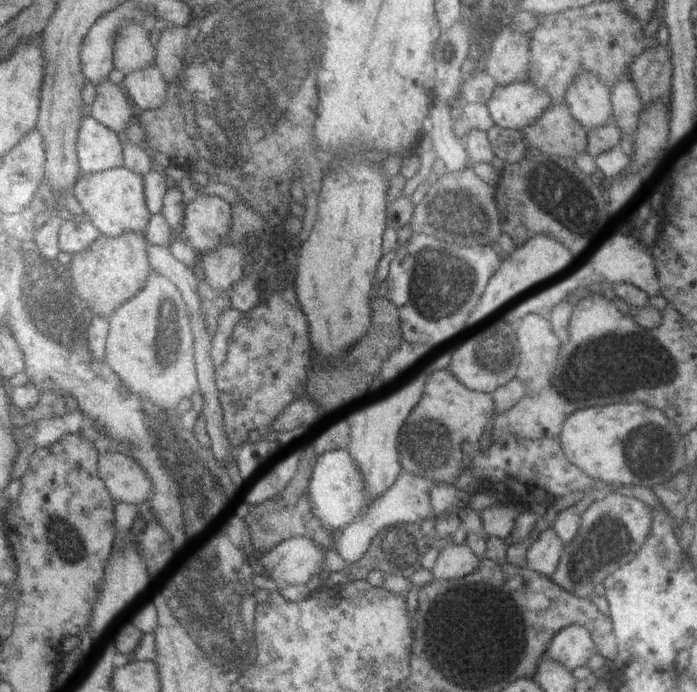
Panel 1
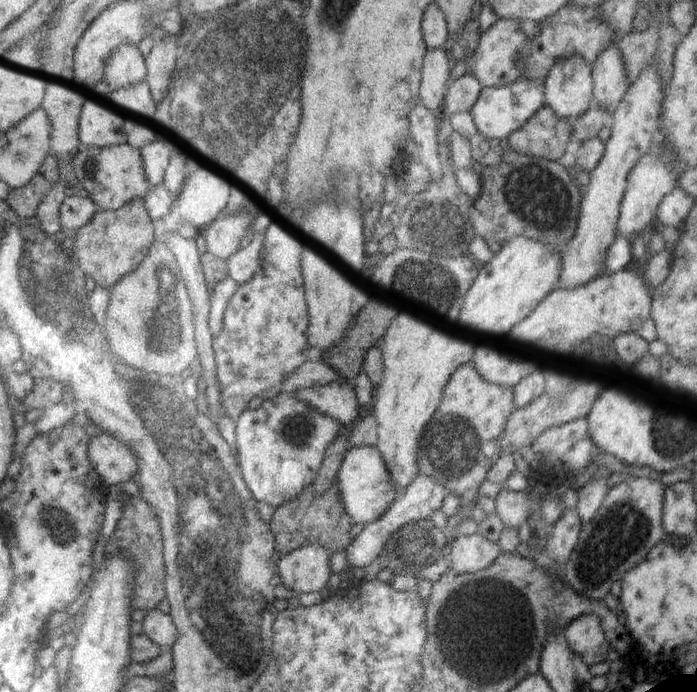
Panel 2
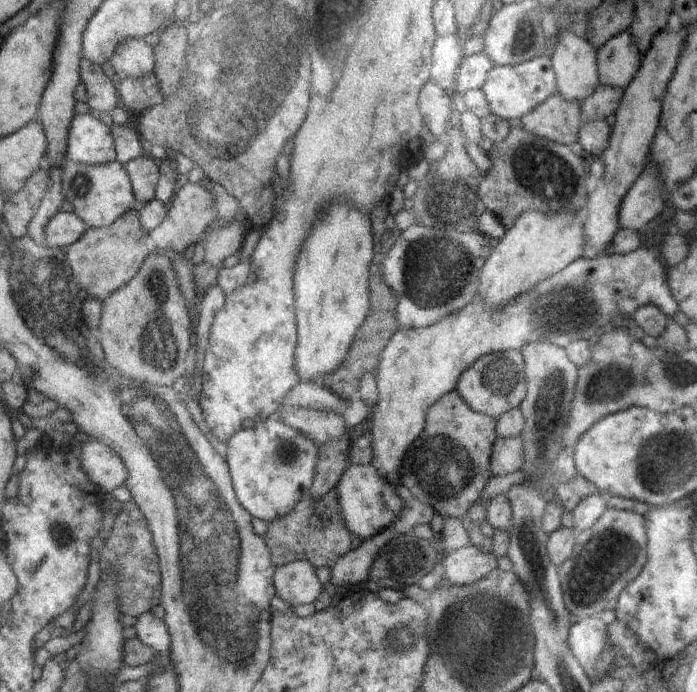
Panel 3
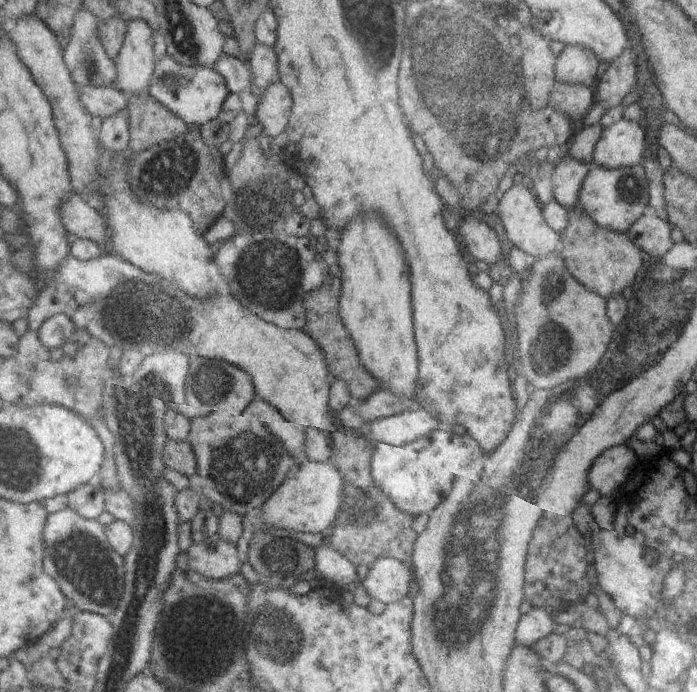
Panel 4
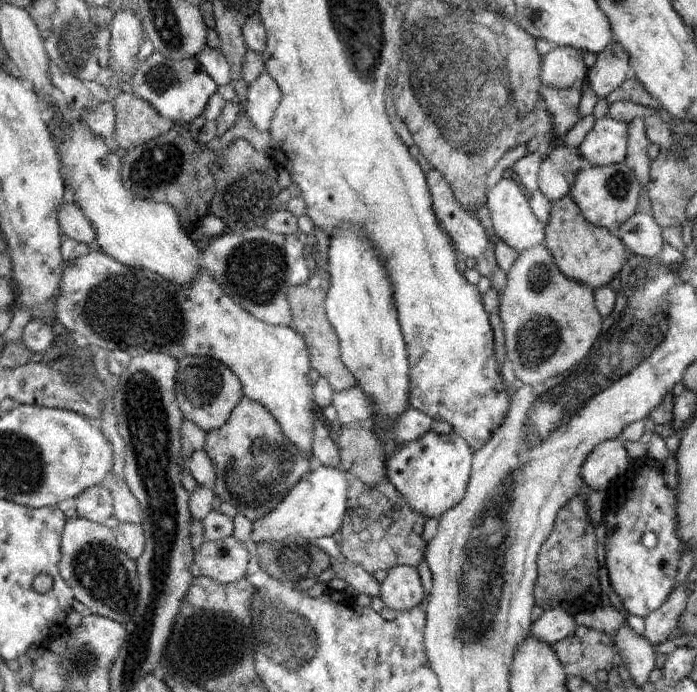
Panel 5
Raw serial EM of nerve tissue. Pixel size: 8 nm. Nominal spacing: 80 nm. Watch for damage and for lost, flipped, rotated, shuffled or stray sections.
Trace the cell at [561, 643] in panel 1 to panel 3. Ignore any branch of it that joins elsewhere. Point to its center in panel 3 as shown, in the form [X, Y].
[589, 640]

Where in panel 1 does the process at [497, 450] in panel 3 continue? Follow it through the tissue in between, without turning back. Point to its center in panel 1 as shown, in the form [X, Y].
[611, 359]

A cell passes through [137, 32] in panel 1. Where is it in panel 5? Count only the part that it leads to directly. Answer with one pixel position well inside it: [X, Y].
[563, 68]

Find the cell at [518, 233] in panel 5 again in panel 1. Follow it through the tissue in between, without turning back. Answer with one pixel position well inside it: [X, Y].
[208, 223]

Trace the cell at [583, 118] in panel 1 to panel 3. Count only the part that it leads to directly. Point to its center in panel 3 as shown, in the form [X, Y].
[575, 62]

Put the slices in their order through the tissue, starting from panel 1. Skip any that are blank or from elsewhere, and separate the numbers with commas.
1, 2, 3, 4, 5

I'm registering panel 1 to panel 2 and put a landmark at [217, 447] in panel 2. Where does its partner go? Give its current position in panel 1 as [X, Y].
[222, 478]

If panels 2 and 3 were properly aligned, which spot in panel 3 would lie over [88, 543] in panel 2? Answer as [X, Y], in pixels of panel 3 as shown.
[85, 548]

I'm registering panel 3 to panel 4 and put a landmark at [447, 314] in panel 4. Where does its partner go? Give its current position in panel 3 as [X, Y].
[262, 310]

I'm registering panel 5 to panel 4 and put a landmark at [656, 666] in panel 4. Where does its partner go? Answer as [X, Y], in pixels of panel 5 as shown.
[669, 670]

